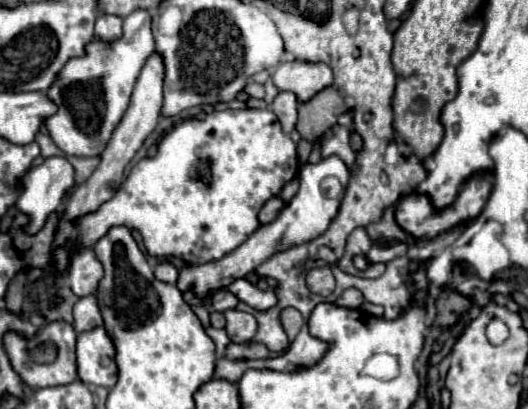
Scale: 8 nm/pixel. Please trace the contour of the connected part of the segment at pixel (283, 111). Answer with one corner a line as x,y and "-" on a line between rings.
280,92
274,102
270,104
270,110
278,116
282,130
290,134
296,126
296,110
298,110
298,100
290,92

